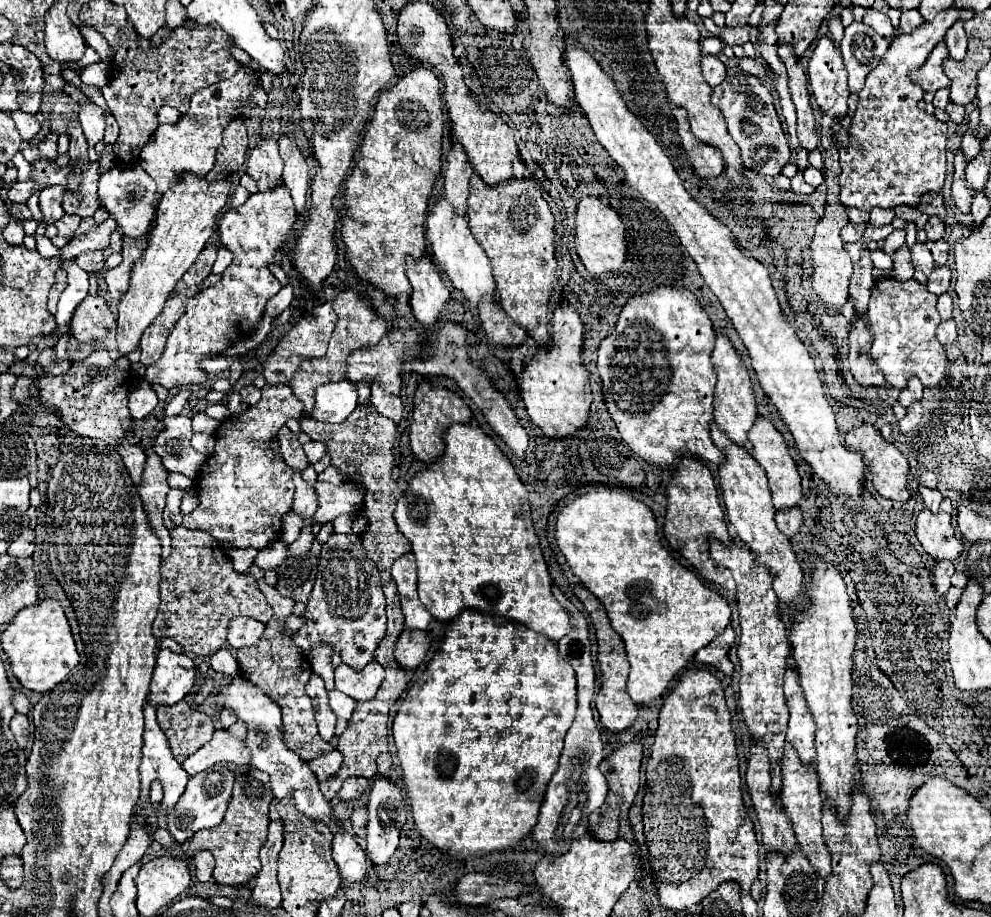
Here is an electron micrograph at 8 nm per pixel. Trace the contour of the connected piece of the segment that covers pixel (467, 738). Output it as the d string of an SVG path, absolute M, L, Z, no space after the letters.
M464 609L456 619L448 623L442 647L434 653L424 673L416 679L416 683L408 689L406 697L400 701L400 709L392 723L394 743L396 743L398 759L404 771L402 783L408 793L408 799L412 801L412 815L414 815L416 827L422 833L422 837L434 843L438 849L444 849L456 857L486 855L492 849L504 849L510 845L518 845L524 839L524 835L530 833L530 829L536 825L538 811L544 799L544 791L552 775L558 769L564 735L566 735L566 729L570 729L570 721L574 719L574 713L576 713L576 673L572 665L560 657L558 645L554 641L506 617L502 619L502 625L498 625L492 615L480 613L476 609Z

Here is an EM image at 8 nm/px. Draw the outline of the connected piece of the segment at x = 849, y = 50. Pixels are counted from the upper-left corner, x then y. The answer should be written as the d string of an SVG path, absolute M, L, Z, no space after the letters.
M854 21L846 27L840 49L848 71L848 89L852 93L858 93L864 87L868 73L882 61L888 45L888 39L874 33L874 29L864 23Z

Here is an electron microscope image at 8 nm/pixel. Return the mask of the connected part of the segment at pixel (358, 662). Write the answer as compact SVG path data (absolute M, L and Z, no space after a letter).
M332 533L330 539L322 545L320 563L318 563L318 577L314 581L314 589L310 593L310 599L306 603L306 611L302 617L306 623L294 633L294 645L300 649L304 659L308 659L310 651L322 643L328 643L334 653L340 655L342 663L352 667L354 671L362 671L368 663L374 661L374 651L378 649L382 637L386 635L386 603L384 593L380 587L380 577L374 561L368 559L366 549L362 549L362 541L358 535L344 535L344 533Z

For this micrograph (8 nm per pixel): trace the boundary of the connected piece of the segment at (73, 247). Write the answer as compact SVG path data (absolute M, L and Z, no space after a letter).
M110 215L104 223L90 227L86 235L74 237L74 239L62 249L64 259L76 259L80 253L94 251L94 249L106 249L106 247L108 247L108 241L110 241L110 235L112 235L116 229L118 229L118 223L116 223L116 219Z

